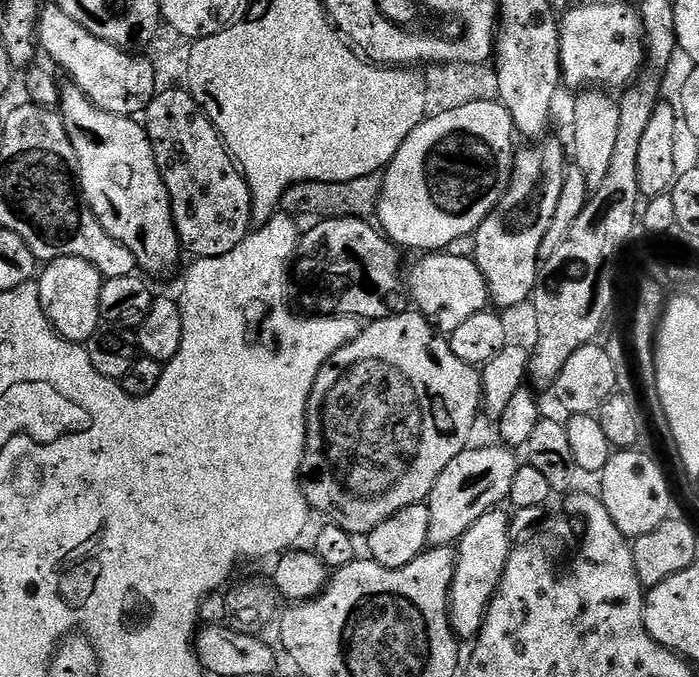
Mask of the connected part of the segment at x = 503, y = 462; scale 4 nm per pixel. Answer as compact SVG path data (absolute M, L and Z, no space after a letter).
M507 446L500 448L464 449L442 474L438 474L438 482L434 482L434 490L426 501L430 510L430 534L428 543L432 546L452 546L468 533L470 526L478 522L487 512L499 509L510 494L510 486L514 486L518 456Z

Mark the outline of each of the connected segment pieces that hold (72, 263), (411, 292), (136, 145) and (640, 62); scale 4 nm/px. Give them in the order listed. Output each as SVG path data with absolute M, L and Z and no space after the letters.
M58 258L43 265L38 276L42 310L63 340L87 345L89 338L101 328L100 299L104 281L99 270L82 258Z
M424 254L406 276L406 292L421 316L425 316L441 333L451 334L462 322L489 307L488 284L475 259L447 254Z
M71 82L61 87L59 105L67 137L70 138L78 158L80 189L96 220L115 241L121 242L134 254L137 265L145 273L158 274L174 267L180 252L182 253L182 245L173 221L169 191L166 190L166 184L158 170L147 129L133 117L110 114L94 107L76 84Z
M579 4L567 9L562 16L560 59L563 83L580 90L601 80L609 84L604 85L609 89L627 89L641 75L646 64L644 27L640 24L639 11L628 4Z

